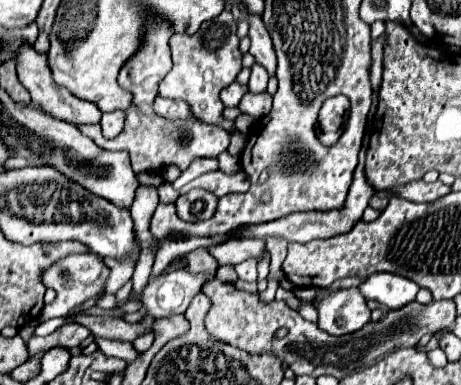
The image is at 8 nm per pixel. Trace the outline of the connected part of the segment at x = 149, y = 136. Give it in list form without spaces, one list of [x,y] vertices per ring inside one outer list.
[[[130,106],[126,110],[126,126],[114,140],[104,140],[102,132],[98,130],[98,124],[80,128],[84,136],[92,138],[102,150],[126,150],[132,160],[132,168],[136,174],[142,172],[162,172],[168,166],[178,166],[180,170],[186,170],[192,160],[196,158],[216,158],[218,154],[228,150],[230,138],[228,132],[220,126],[202,124],[196,120],[166,120],[158,114],[144,114],[140,108]]]

